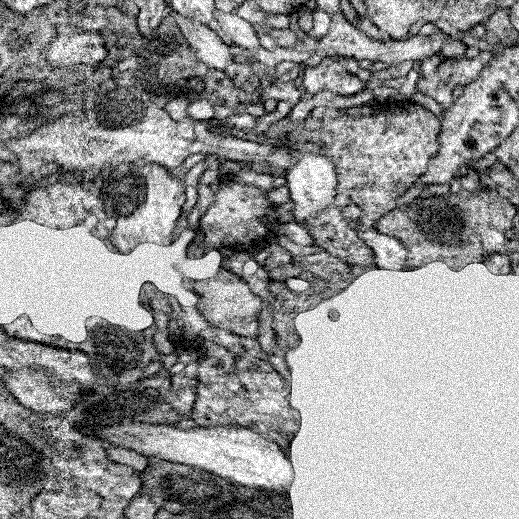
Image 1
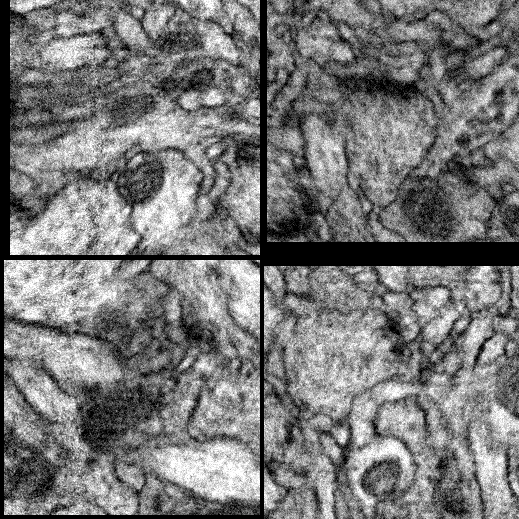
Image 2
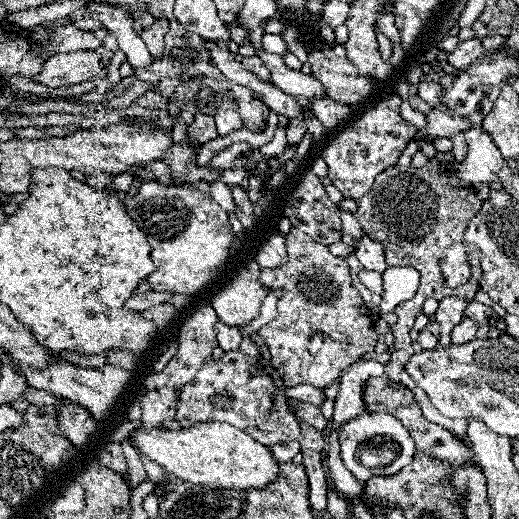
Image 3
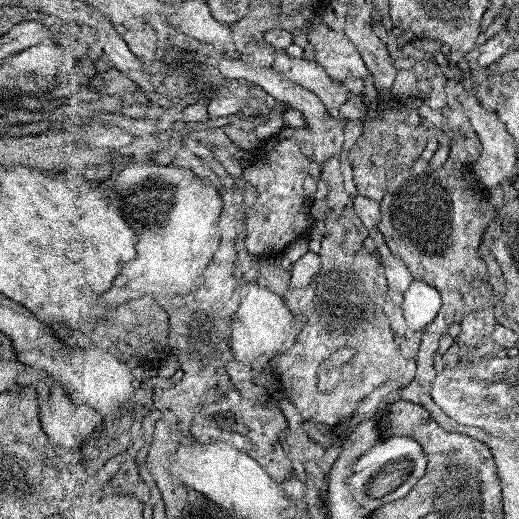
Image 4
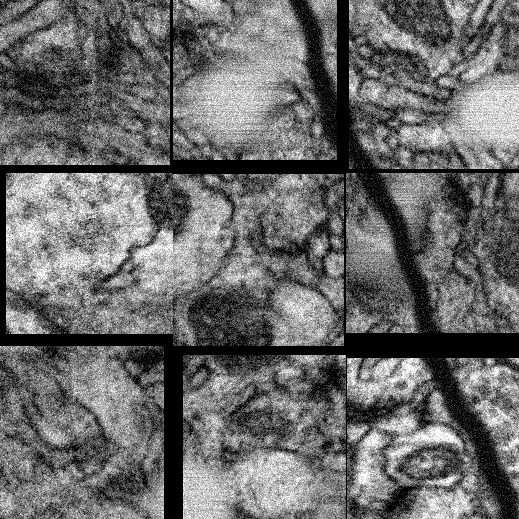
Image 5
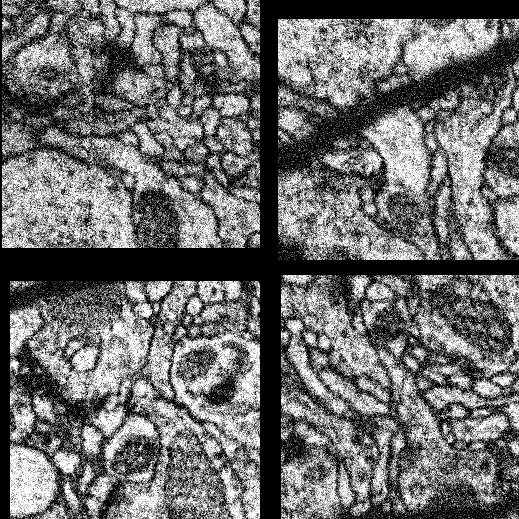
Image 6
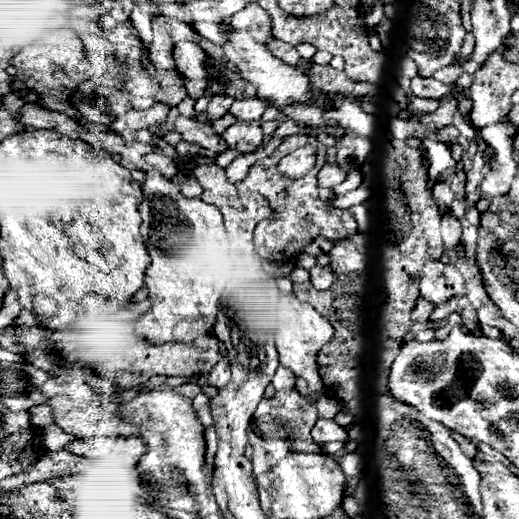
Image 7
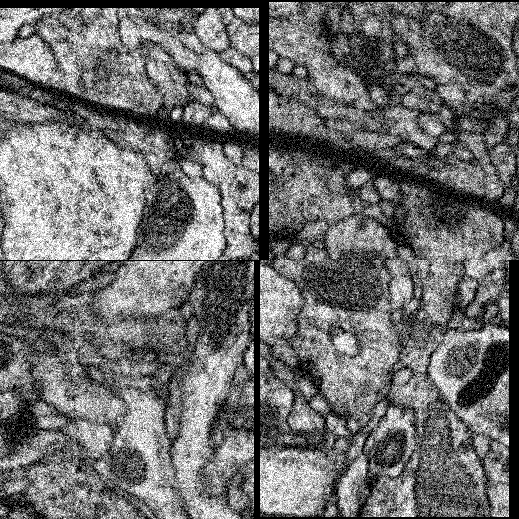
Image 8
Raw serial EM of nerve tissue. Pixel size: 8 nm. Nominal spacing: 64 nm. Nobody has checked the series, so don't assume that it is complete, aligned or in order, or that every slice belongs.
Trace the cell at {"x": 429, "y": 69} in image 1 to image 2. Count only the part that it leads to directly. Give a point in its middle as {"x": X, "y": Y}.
{"x": 439, "y": 66}

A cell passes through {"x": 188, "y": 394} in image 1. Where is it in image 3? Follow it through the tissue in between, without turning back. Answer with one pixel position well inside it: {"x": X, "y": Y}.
{"x": 159, "y": 405}

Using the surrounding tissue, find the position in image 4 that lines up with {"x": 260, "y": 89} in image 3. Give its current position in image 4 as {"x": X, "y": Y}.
{"x": 258, "y": 80}

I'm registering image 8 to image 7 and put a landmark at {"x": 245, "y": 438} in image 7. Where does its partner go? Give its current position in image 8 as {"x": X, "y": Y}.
{"x": 209, "y": 426}

